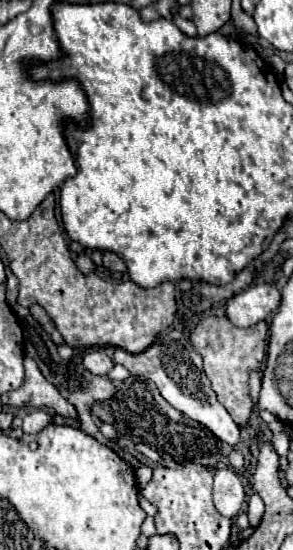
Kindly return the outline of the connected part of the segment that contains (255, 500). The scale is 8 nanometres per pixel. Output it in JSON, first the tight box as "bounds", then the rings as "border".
{"bounds":[249,492,263,526],"border":[[[253,492],[249,496],[249,520],[251,520],[251,526],[257,526],[261,516],[263,516],[263,504],[261,504],[261,498],[257,492]]]}

